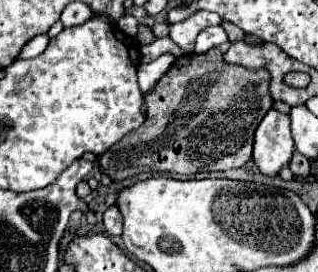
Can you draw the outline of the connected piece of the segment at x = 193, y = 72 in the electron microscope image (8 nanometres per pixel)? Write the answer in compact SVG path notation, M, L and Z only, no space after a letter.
M218 47L210 49L204 55L182 55L174 61L168 73L146 93L146 105L150 107L146 115L146 123L126 135L122 143L116 143L106 151L106 155L98 157L100 169L110 175L112 181L128 179L138 173L178 173L178 175L196 175L210 171L228 171L244 167L252 161L254 147L254 131L266 111L272 109L274 99L270 95L270 71L266 67L250 69L242 65L232 65L222 59L222 51Z

